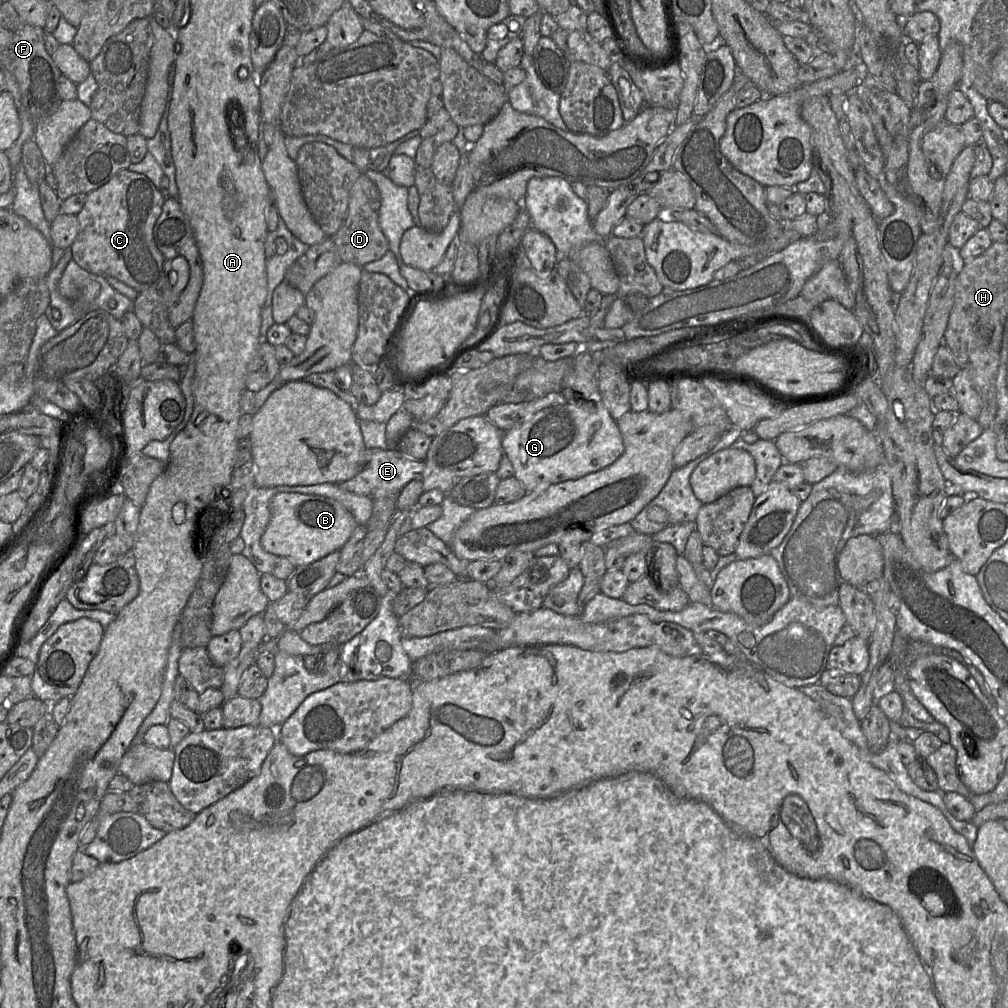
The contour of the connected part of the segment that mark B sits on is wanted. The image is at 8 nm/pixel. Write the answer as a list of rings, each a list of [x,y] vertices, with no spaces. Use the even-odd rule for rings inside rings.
[[[281,492],[270,501],[270,520],[261,537],[261,545],[266,552],[288,558],[295,566],[300,566],[340,550],[357,526],[353,515],[332,498]]]

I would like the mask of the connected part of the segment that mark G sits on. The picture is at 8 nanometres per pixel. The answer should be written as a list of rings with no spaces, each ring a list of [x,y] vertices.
[[[583,398],[544,408],[519,427],[503,432],[502,447],[513,465],[514,476],[527,492],[602,470],[625,451],[618,423],[603,401]]]

